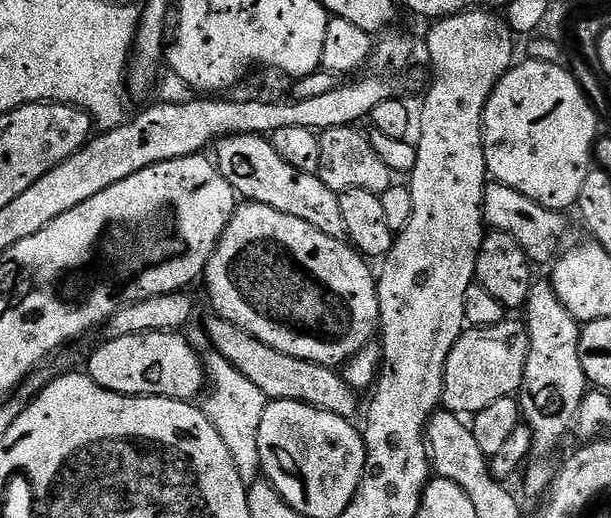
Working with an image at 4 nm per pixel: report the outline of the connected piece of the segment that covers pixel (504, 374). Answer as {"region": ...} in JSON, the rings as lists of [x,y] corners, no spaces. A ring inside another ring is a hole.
{"region":[[[507,319],[483,329],[467,328],[448,355],[442,392],[445,412],[473,415],[492,407],[496,399],[514,397],[522,388],[529,350],[530,336],[521,320]]]}

